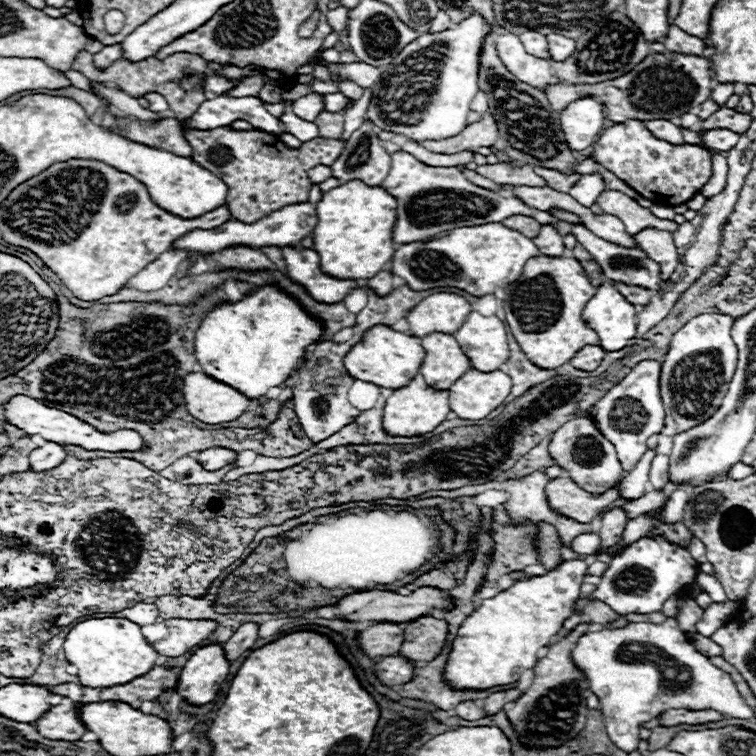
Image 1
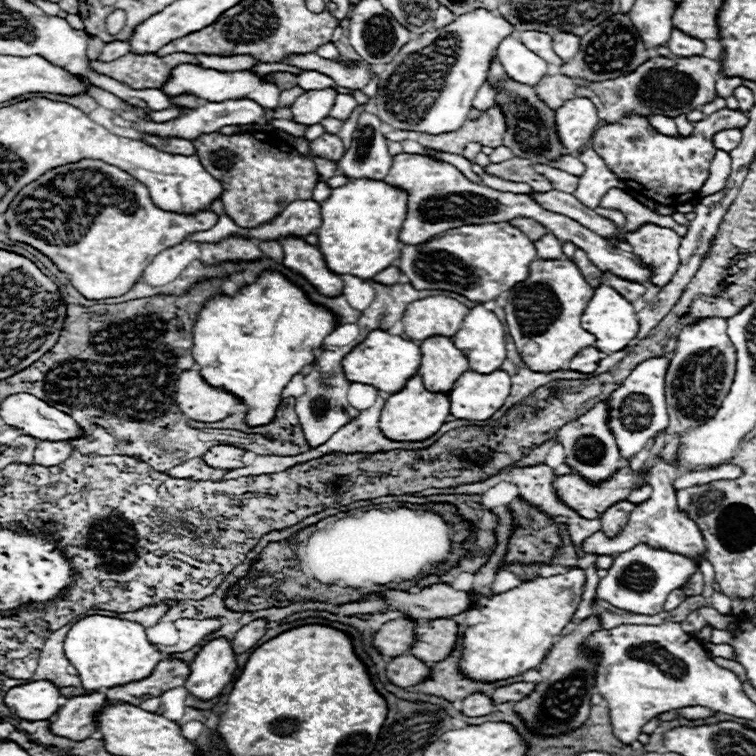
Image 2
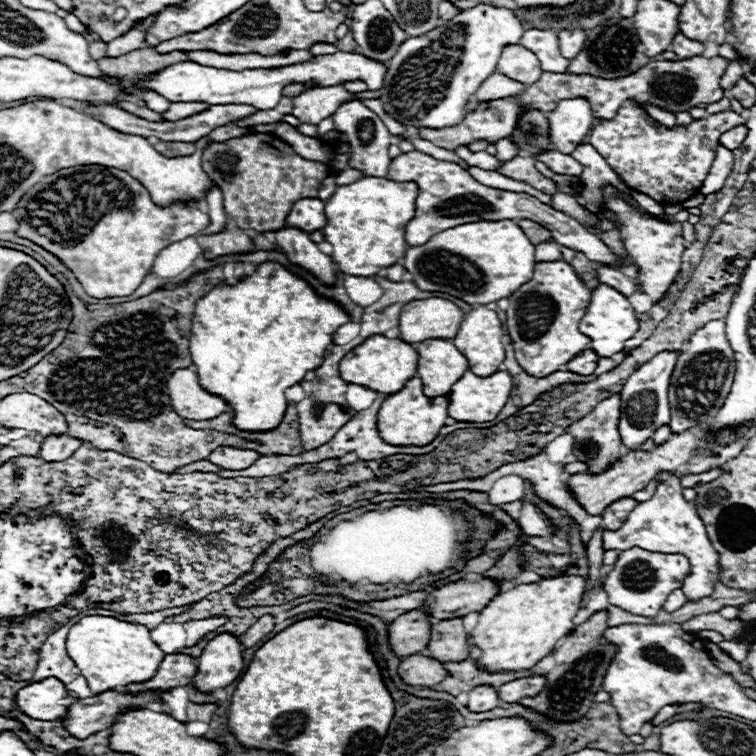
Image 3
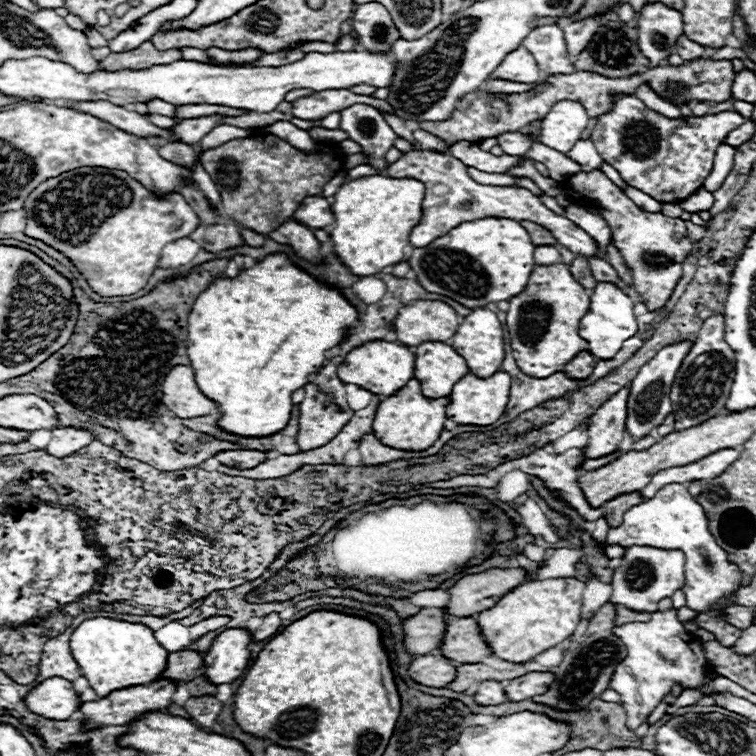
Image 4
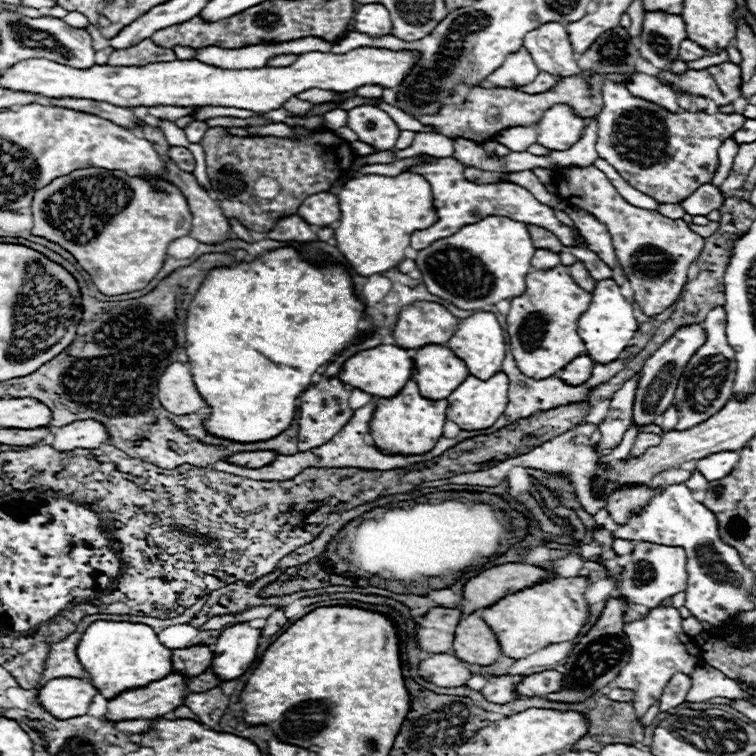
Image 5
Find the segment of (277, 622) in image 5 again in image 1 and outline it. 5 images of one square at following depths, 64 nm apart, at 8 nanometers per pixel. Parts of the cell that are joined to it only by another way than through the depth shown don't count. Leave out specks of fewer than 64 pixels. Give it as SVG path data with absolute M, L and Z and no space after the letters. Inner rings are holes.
M254 622L242 624L242 626L234 632L234 636L224 644L228 660L234 660L234 658L238 658L242 652L250 650L256 640L258 640L258 624L254 624Z

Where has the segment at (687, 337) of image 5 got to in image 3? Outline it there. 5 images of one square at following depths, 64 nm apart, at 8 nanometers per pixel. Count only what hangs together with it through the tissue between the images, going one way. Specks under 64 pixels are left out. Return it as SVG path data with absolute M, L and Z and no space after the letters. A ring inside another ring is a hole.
M664 350L658 352L650 362L642 364L624 384L622 388L622 416L620 416L620 436L626 446L632 450L640 448L642 442L646 442L656 428L670 422L670 404L668 404L668 386L670 376L674 372L676 360L680 352L678 350Z

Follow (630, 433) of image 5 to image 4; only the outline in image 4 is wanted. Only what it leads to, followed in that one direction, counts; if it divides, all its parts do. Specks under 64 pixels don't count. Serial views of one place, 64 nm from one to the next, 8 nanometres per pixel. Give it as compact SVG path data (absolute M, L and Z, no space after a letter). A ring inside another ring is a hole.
M616 451L615 453L602 457L600 459L599 458L598 459L587 459L582 463L580 468L584 470L590 470L590 471L595 470L617 459L618 457L620 457L620 455L621 455L621 452Z

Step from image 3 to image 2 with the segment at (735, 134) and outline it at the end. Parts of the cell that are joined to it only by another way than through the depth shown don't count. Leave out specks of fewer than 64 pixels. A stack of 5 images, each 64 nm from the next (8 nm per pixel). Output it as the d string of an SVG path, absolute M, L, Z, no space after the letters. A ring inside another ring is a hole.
M734 128L734 130L724 130L724 132L718 132L714 136L714 144L716 148L724 150L724 152L730 152L732 148L736 148L742 140L742 130L740 128Z

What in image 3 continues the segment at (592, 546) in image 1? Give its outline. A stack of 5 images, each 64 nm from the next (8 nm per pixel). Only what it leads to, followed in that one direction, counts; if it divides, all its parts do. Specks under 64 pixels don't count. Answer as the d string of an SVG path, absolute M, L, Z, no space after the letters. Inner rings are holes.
M658 472L658 478L662 482L658 484L654 496L646 502L640 502L624 520L622 528L618 530L606 530L604 532L604 550L616 548L616 550L628 550L632 546L640 546L644 550L656 550L656 552L680 552L688 556L690 560L690 574L686 576L682 584L682 592L688 600L696 602L700 598L714 594L714 584L720 582L720 556L714 550L704 522L696 512L696 506L682 496L682 484L678 478L670 476L668 472Z

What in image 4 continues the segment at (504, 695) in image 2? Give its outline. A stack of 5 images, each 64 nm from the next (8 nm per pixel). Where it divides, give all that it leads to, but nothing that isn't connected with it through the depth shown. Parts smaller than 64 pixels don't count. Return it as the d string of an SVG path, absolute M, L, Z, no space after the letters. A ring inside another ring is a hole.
M530 672L520 678L514 678L506 684L506 696L512 702L520 702L526 698L534 698L542 692L548 692L550 684L554 682L552 672Z

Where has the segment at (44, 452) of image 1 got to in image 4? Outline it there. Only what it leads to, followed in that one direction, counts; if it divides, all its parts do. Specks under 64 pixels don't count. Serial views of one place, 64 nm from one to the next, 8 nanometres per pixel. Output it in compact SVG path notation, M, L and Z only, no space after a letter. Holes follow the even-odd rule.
M56 428L52 430L52 440L48 444L48 452L52 456L70 456L72 452L92 444L96 436L90 430L78 430L78 428Z

